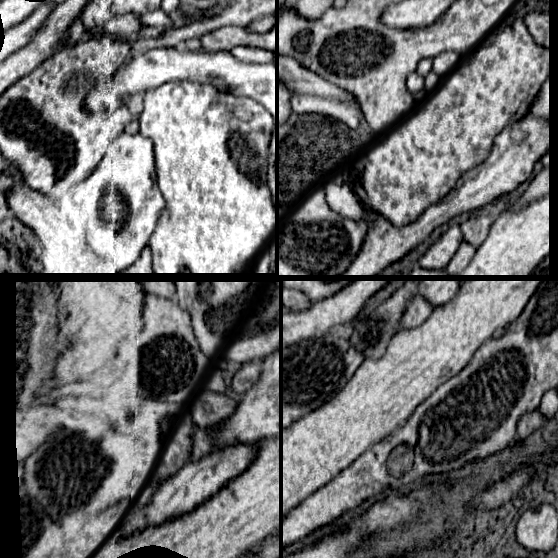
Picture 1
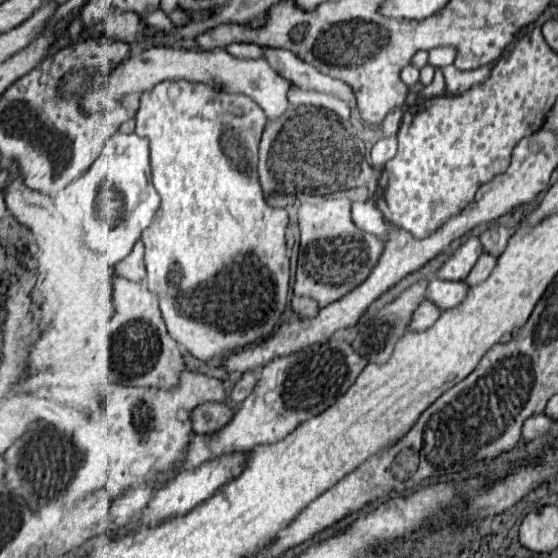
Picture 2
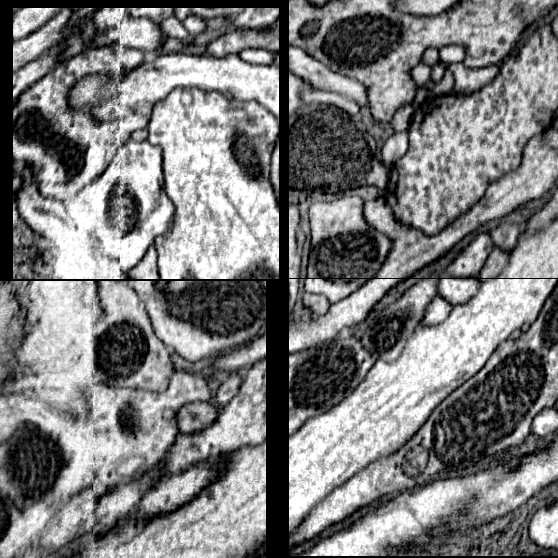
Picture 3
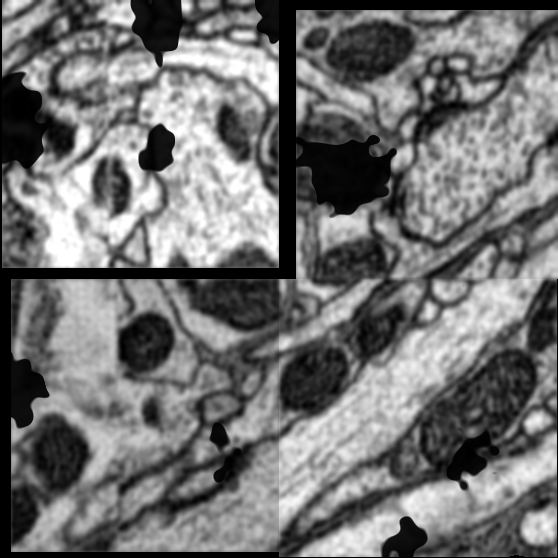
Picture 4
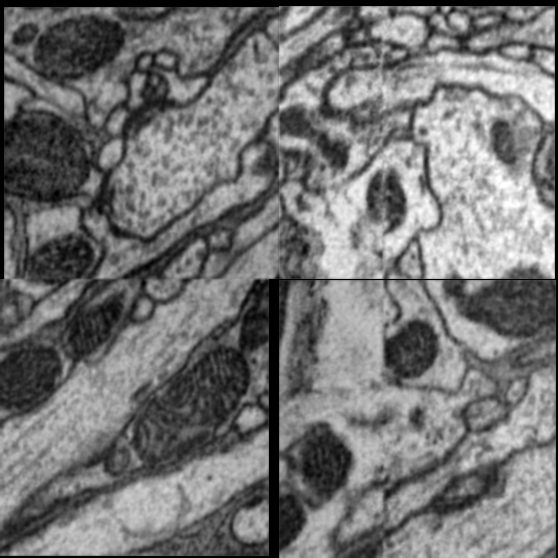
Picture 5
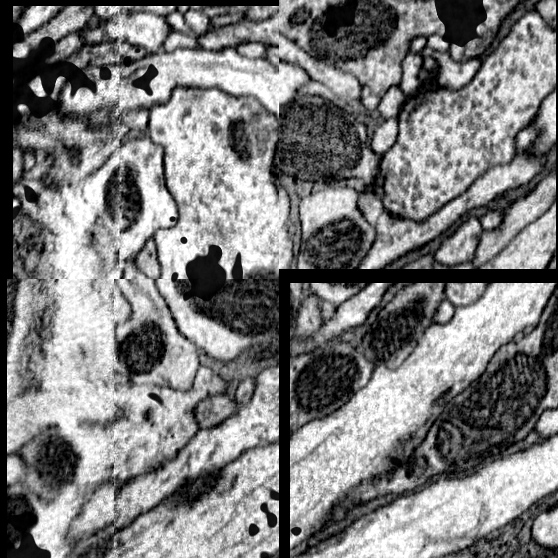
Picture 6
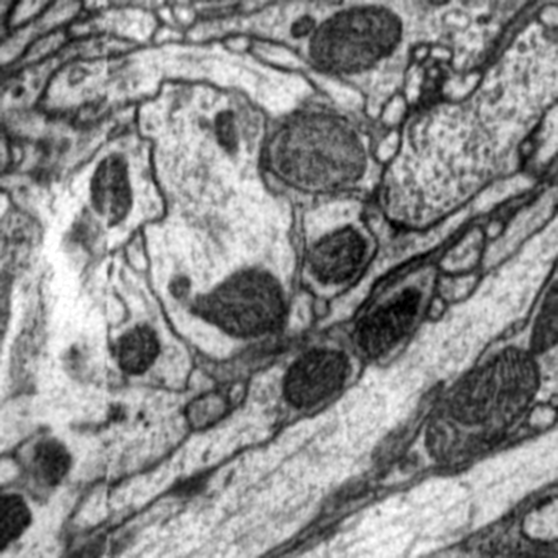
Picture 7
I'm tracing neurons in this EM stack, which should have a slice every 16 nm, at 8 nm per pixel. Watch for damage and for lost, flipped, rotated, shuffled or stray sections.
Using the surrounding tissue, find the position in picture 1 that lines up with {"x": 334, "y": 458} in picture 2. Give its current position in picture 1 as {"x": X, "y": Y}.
{"x": 330, "y": 454}

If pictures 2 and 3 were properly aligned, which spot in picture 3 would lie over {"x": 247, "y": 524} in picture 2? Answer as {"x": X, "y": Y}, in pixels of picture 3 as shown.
{"x": 233, "y": 525}

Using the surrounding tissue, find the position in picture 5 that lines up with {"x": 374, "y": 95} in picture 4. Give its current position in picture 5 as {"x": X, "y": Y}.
{"x": 82, "y": 92}

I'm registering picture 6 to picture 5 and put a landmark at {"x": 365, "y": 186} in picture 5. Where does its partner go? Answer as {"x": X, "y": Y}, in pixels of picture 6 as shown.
{"x": 101, "y": 186}

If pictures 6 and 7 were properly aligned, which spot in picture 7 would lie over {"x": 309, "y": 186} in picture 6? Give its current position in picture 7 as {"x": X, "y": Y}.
{"x": 312, "y": 197}

